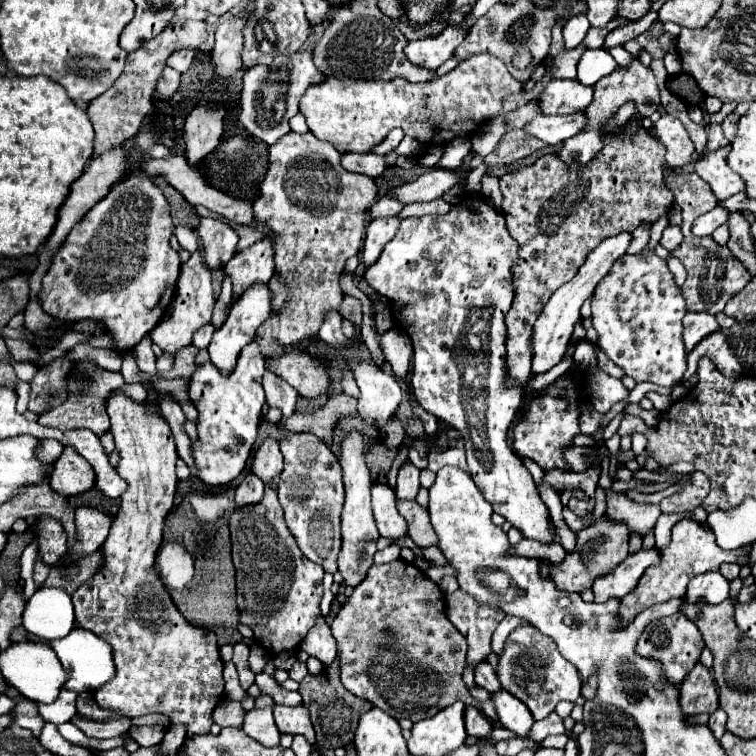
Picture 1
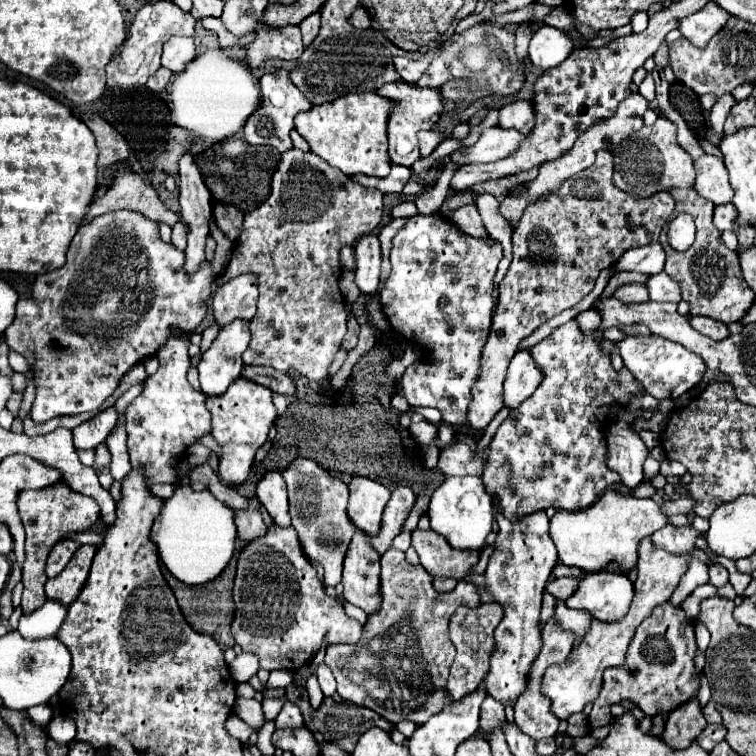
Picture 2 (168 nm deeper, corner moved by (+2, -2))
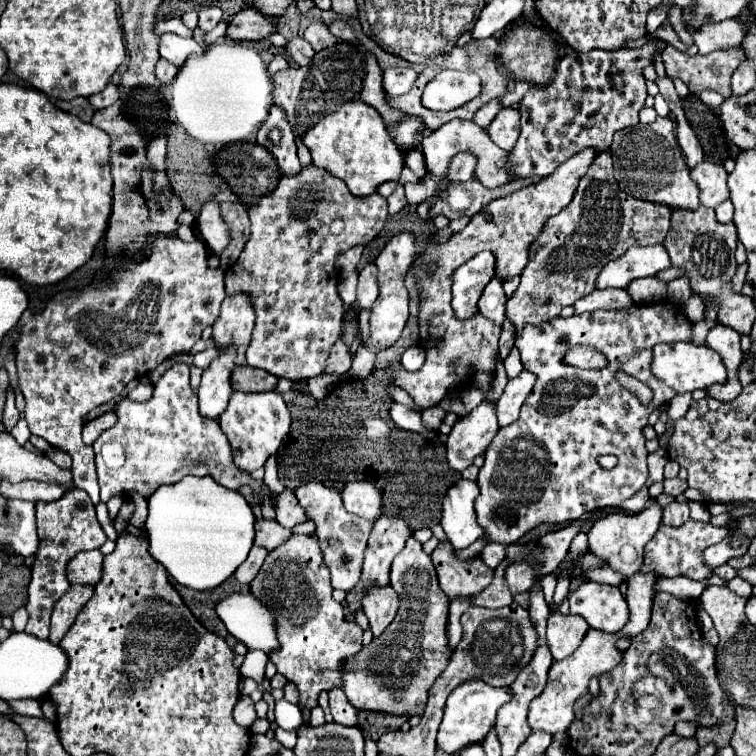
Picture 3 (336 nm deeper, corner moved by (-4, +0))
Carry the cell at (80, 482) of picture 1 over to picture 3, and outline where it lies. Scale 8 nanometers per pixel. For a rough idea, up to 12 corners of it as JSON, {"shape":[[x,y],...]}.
{"shape":[[82,489],[36,501],[28,625],[48,639],[66,565],[106,541]]}

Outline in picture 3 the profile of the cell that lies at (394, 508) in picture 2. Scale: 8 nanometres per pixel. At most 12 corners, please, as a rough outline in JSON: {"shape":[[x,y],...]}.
{"shape":[[378,517],[362,577],[346,593],[352,615],[370,587],[390,585],[392,559],[410,529],[400,517]]}

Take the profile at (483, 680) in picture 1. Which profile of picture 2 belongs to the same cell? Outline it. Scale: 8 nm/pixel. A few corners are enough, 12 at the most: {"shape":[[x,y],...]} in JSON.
{"shape":[[492,695],[482,703],[480,729],[488,739],[492,727],[506,719],[504,705]]}

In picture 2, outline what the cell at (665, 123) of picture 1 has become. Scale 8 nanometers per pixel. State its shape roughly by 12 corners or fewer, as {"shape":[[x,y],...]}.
{"shape":[[658,117],[614,151],[616,185],[646,197],[694,185],[694,161]]}

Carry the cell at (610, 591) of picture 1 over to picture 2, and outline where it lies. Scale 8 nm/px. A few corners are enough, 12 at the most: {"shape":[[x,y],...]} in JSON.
{"shape":[[588,575],[566,605],[600,621],[622,619],[634,597],[628,575]]}

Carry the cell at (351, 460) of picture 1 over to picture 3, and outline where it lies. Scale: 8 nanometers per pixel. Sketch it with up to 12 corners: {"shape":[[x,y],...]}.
{"shape":[[372,587],[364,613],[374,637],[396,617],[400,597],[392,587]]}

